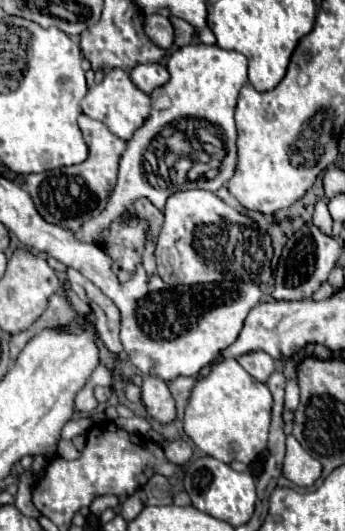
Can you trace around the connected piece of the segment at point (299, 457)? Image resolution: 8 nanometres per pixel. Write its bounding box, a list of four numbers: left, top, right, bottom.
[284,435,322,487]

